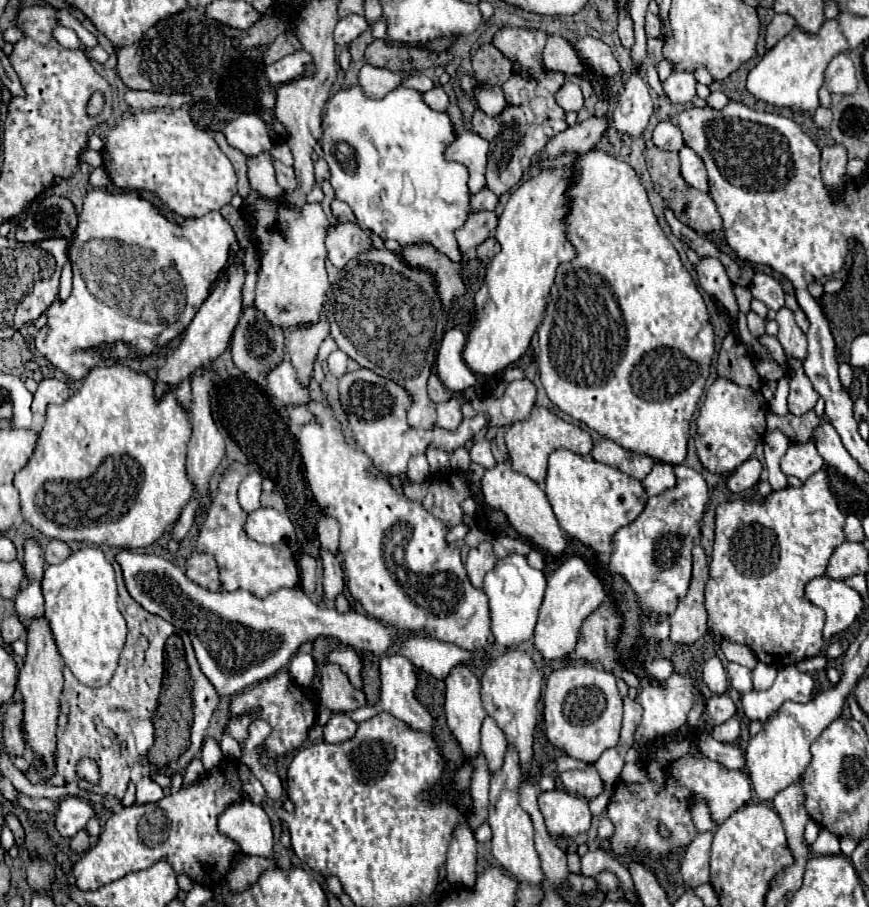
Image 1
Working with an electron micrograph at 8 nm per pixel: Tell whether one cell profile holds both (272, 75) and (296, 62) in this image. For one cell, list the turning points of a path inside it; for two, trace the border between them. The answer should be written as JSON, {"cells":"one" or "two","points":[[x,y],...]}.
{"cells":"one","points":[[274,76]]}

